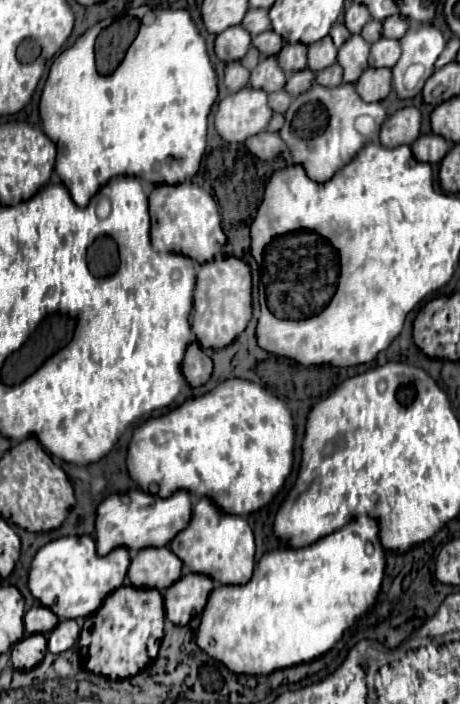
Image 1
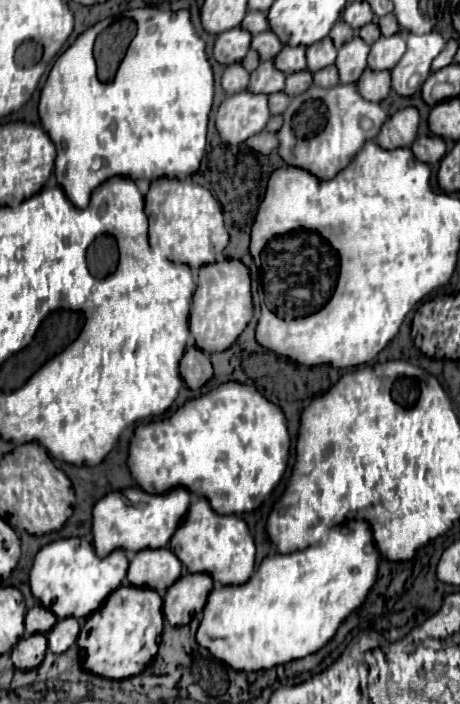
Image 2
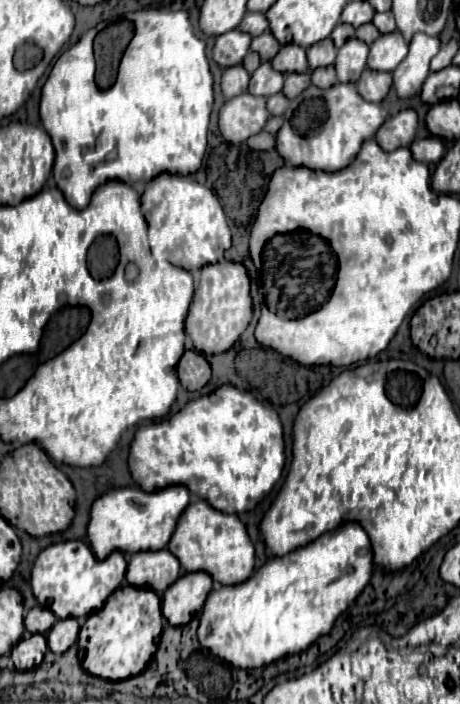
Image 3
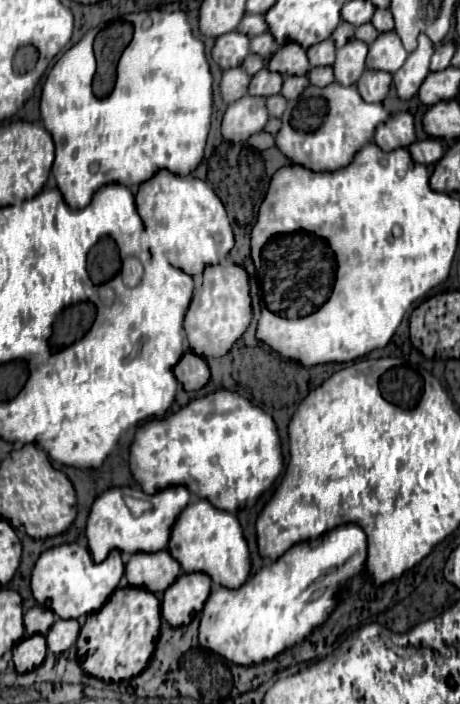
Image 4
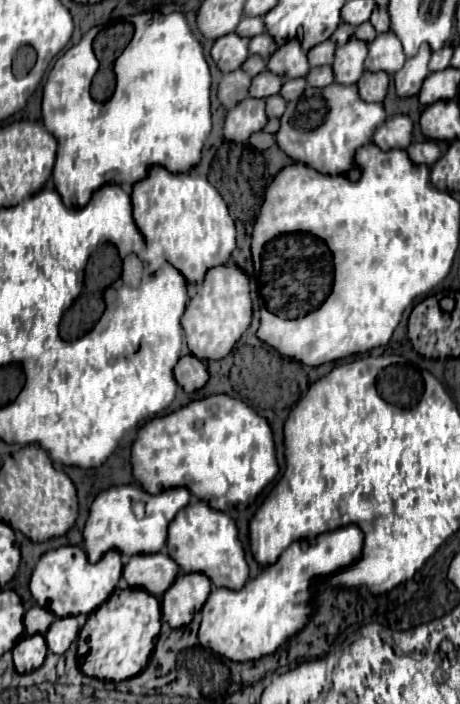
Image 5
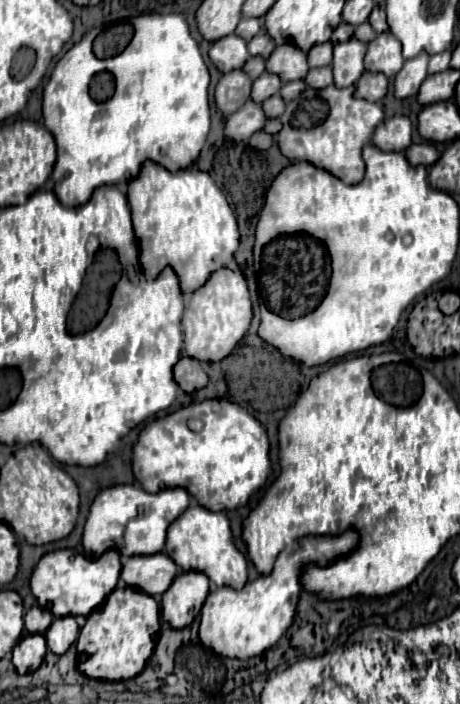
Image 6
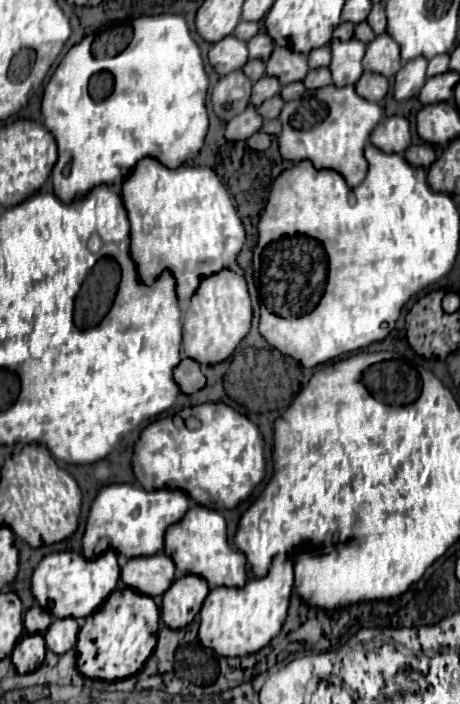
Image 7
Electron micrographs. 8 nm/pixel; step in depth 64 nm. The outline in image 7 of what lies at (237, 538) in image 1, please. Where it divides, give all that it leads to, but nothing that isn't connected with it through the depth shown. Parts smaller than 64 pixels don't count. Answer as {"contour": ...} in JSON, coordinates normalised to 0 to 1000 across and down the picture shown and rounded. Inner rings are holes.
{"contour":[[[439,719],[413,722],[387,744],[374,744],[361,753],[357,781],[361,790],[378,795],[391,815],[439,818],[457,832],[526,835],[535,830],[535,790],[496,773],[491,739],[470,724]]]}

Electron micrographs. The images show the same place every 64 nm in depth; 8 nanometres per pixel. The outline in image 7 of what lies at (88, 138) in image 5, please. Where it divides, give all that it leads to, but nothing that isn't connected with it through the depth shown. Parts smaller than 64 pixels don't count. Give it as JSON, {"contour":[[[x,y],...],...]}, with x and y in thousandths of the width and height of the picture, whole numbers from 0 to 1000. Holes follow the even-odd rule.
{"contour":[[[352,20],[352,23],[304,23],[287,31],[291,37],[291,54],[287,60],[274,65],[270,74],[261,74],[257,80],[248,82],[204,82],[198,77],[198,64],[204,57],[202,50],[189,50],[174,63],[157,65],[148,71],[148,77],[135,82],[135,88],[126,91],[122,102],[113,105],[109,116],[100,119],[96,125],[96,139],[91,139],[91,162],[96,162],[96,176],[100,182],[113,188],[113,193],[122,196],[122,205],[126,205],[126,230],[113,241],[113,259],[117,259],[117,276],[135,284],[135,287],[157,287],[161,278],[183,278],[196,267],[213,264],[213,261],[257,261],[261,259],[261,239],[270,241],[265,250],[274,250],[274,244],[283,244],[291,239],[291,233],[304,227],[304,224],[317,224],[317,222],[335,222],[339,227],[352,227],[352,233],[361,233],[365,239],[387,239],[387,233],[400,233],[409,230],[413,224],[422,224],[430,219],[430,213],[439,210],[443,205],[443,193],[448,193],[448,185],[452,185],[452,159],[448,159],[448,131],[452,131],[452,108],[448,108],[448,99],[443,99],[443,88],[439,88],[439,80],[435,80],[435,68],[430,63],[417,57],[413,51],[413,43],[409,43],[409,34],[396,23],[387,20]],[[222,99],[235,99],[243,108],[248,108],[248,128],[235,139],[226,142],[204,142],[196,139],[191,134],[191,114],[200,105],[209,102],[222,102]],[[157,227],[157,244],[152,250],[135,250],[135,239],[143,236],[143,230]]]}

